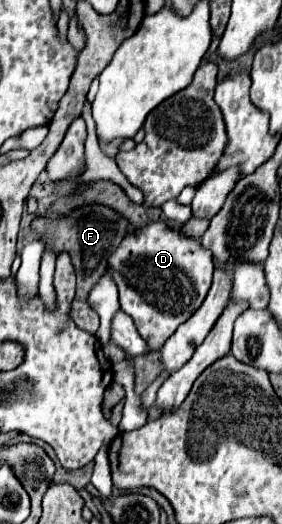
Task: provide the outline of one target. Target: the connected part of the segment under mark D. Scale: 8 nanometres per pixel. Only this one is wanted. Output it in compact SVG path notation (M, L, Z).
M150 221L128 233L110 255L108 267L118 287L120 309L128 313L140 337L148 343L146 353L160 351L166 339L194 315L212 283L212 253L200 247L200 239L184 235L166 221Z

